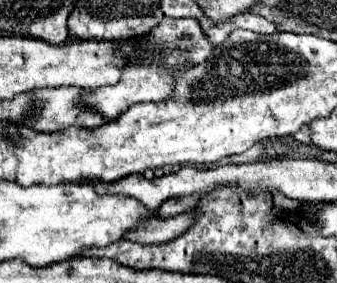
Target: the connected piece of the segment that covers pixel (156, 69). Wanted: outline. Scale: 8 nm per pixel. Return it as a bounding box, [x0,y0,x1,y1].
[84,19,214,123]

